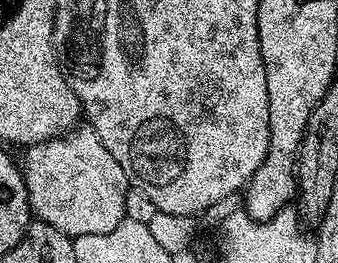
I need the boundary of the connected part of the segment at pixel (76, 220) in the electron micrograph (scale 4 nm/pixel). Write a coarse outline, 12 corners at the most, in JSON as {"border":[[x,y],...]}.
{"border":[[87,123],[23,150],[28,202],[66,236],[126,220],[130,182]]}

